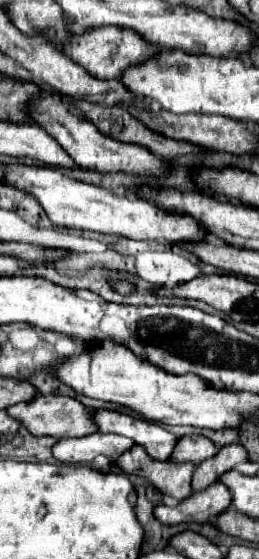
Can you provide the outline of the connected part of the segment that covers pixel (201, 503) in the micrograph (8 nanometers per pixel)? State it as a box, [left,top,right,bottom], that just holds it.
[154,483,232,525]

